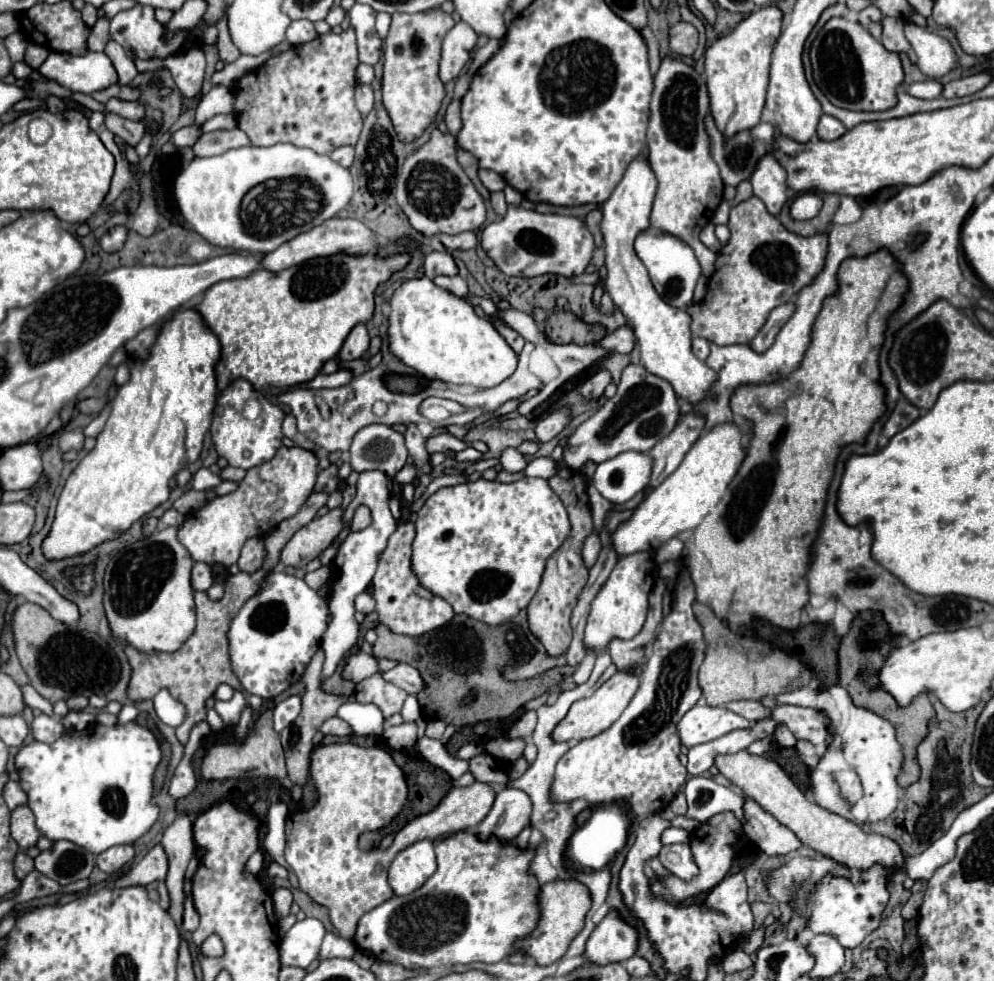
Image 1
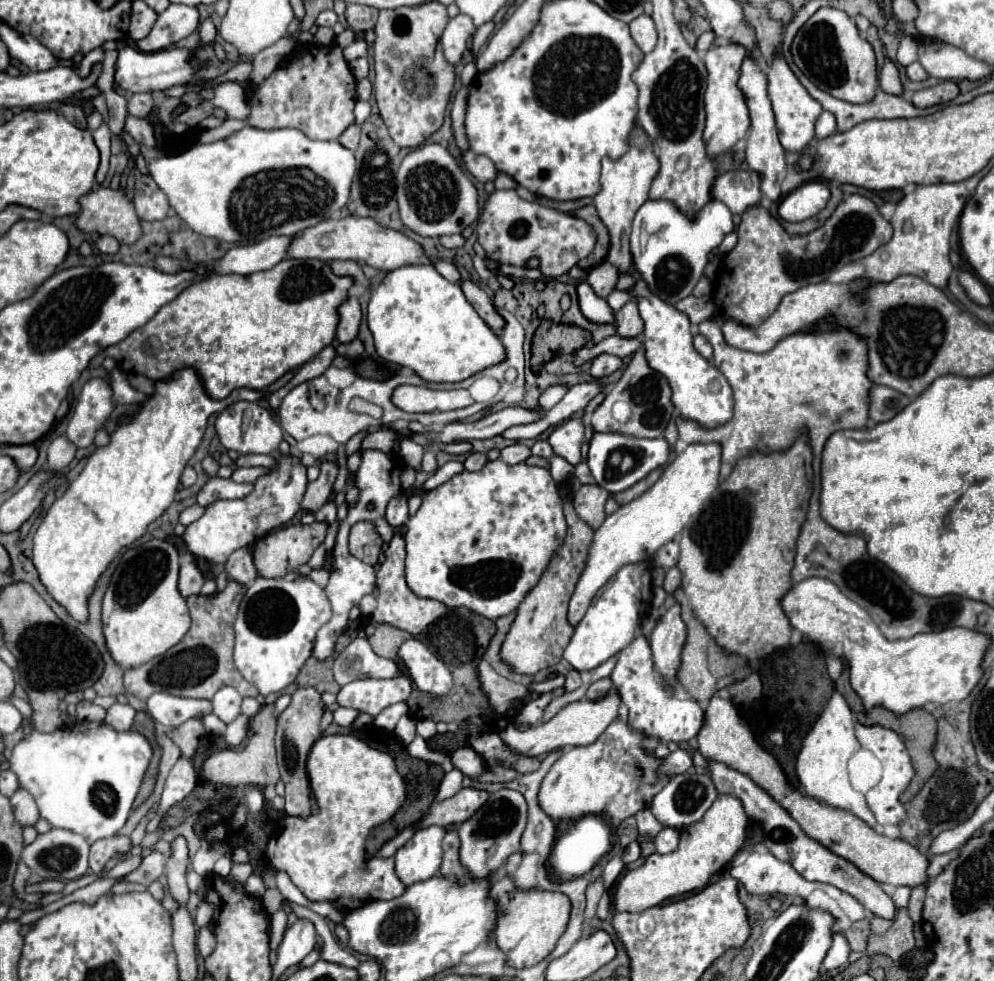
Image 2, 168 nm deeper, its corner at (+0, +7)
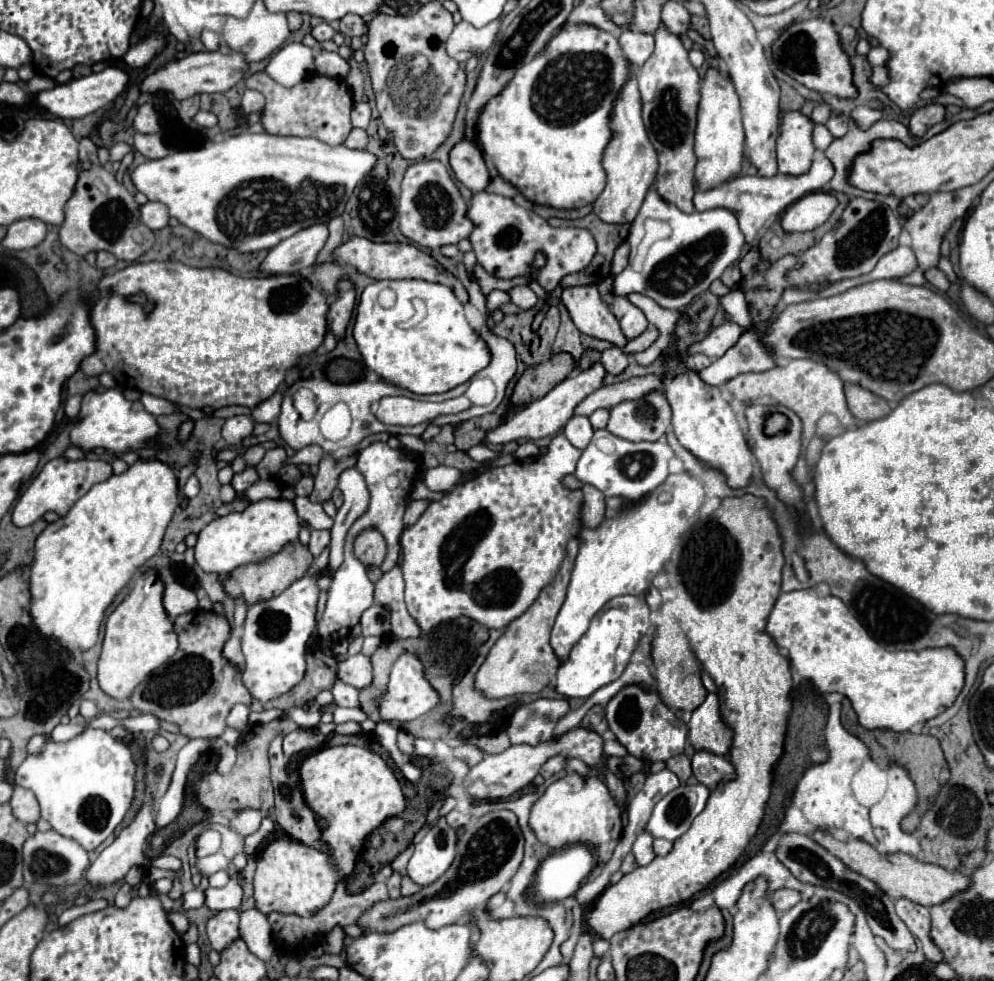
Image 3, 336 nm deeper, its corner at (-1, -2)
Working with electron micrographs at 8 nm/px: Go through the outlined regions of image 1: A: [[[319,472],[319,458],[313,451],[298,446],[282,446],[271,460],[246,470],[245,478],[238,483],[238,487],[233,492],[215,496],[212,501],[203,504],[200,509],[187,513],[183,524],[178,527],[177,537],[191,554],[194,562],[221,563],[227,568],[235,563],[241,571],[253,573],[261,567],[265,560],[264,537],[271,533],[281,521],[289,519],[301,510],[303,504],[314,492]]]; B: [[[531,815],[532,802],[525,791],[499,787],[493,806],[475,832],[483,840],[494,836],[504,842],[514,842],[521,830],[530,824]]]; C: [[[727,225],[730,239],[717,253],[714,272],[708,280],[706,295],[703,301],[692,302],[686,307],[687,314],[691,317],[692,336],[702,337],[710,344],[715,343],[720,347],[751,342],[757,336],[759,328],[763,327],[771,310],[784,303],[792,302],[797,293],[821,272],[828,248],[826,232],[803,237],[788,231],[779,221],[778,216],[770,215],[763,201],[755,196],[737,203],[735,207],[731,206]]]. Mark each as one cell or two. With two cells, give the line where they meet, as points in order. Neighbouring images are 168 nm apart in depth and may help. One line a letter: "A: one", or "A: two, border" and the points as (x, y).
A: two, border (263, 538), (261, 536), (251, 536), (240, 548), (236, 563)
B: one
C: one

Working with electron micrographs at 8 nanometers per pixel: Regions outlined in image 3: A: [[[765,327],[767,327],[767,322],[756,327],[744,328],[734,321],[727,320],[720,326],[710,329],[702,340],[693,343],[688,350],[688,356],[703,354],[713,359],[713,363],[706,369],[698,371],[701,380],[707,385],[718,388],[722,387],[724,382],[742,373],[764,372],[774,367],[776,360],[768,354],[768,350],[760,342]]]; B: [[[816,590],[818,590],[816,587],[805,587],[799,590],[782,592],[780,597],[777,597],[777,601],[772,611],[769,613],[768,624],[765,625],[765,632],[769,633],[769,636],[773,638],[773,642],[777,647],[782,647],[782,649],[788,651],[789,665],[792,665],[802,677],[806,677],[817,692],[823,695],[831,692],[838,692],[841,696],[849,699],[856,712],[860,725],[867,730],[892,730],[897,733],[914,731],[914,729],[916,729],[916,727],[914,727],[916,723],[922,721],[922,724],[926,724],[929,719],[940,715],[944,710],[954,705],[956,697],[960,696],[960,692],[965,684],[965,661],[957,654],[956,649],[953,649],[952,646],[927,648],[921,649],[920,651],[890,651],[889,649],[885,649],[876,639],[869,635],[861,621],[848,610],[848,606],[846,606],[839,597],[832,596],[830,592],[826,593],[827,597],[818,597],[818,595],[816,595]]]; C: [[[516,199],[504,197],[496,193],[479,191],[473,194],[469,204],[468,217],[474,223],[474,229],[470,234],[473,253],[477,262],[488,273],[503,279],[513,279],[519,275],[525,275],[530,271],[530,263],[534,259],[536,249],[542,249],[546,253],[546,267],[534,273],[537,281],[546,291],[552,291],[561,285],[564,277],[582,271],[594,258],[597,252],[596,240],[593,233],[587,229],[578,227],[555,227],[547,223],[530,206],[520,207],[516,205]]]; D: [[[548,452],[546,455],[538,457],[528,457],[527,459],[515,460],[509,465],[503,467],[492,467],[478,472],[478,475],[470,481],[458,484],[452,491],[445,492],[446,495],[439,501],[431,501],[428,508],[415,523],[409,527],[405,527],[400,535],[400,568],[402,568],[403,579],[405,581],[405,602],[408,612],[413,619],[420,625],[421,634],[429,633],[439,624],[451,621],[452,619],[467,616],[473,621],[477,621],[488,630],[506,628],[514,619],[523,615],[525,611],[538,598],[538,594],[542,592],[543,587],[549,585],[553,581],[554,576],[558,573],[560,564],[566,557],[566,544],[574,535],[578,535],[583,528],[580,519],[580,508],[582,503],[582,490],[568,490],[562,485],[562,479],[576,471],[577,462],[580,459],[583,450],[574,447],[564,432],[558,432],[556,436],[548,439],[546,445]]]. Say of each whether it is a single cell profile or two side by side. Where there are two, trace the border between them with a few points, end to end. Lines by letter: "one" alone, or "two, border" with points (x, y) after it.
A: two, border (747, 328), (725, 353), (713, 360)
B: one
C: one
D: one

